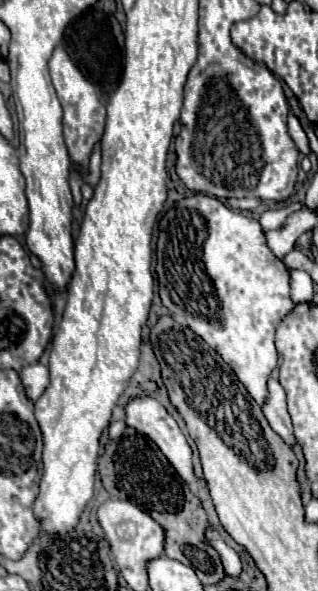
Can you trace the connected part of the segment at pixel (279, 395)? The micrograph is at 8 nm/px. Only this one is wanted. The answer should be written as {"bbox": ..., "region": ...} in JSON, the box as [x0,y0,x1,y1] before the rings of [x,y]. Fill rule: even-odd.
{"bbox":[262,378,298,448],"region":[[[276,378],[268,380],[268,402],[262,406],[266,420],[270,422],[272,430],[290,446],[294,448],[298,442],[294,438],[294,430],[292,430],[292,420],[288,414],[288,406],[286,406],[286,394],[284,388],[280,386],[280,382]]]}

